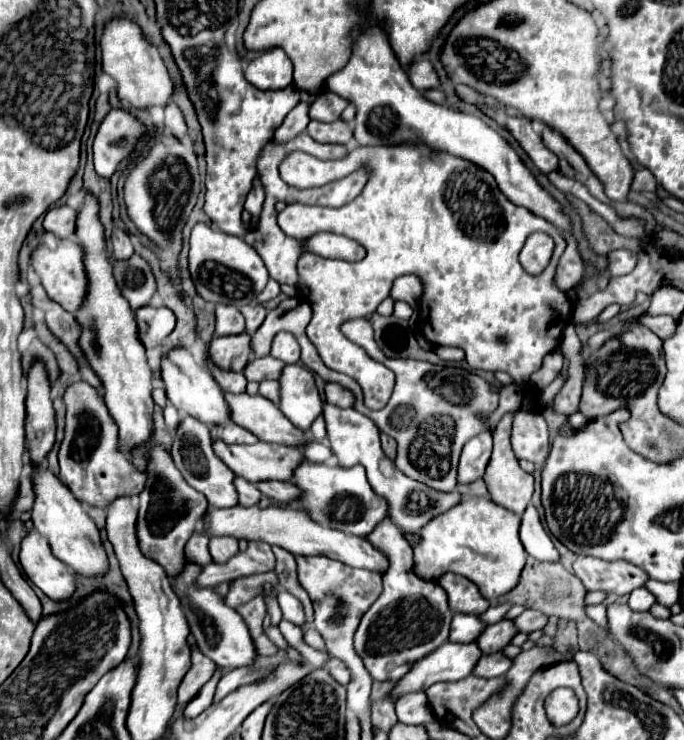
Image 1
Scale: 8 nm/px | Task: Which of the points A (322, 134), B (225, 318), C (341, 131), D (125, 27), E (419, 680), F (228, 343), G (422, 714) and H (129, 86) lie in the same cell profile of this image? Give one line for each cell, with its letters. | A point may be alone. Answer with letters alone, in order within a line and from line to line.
A C
B
D H
E
F
G

